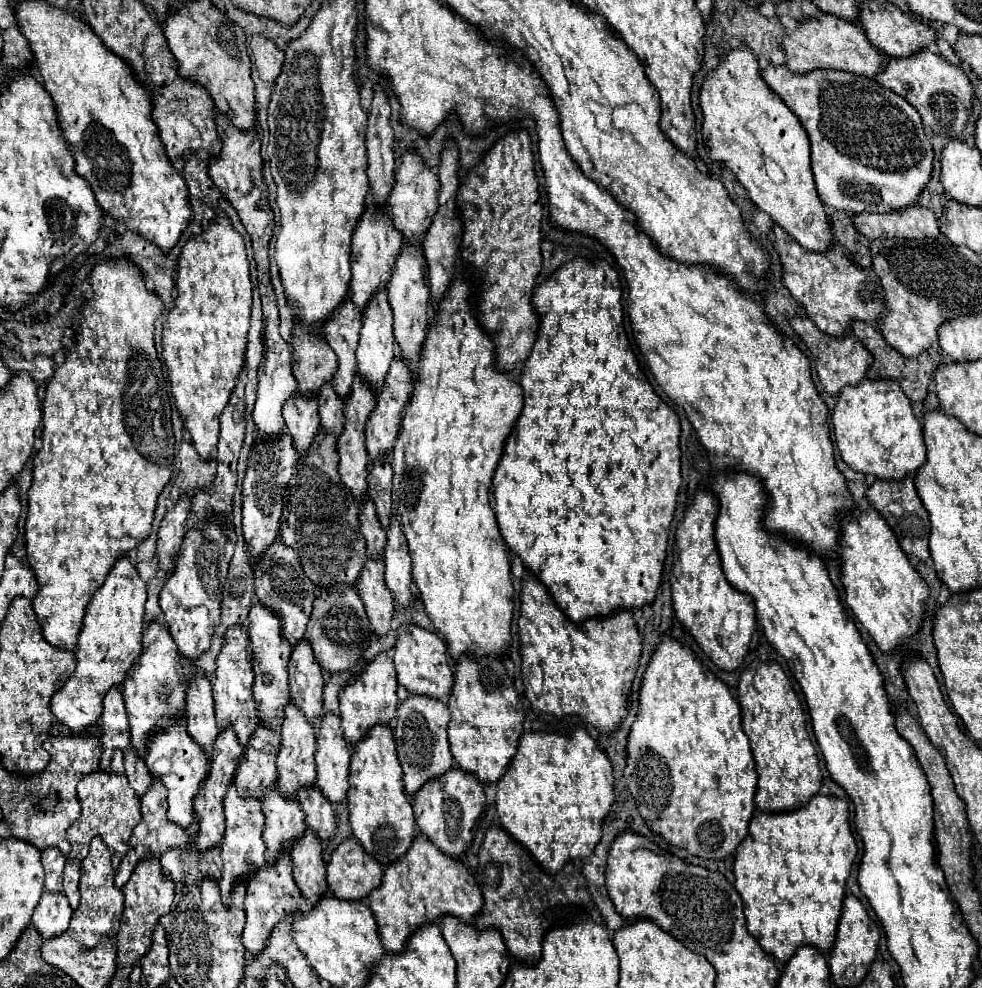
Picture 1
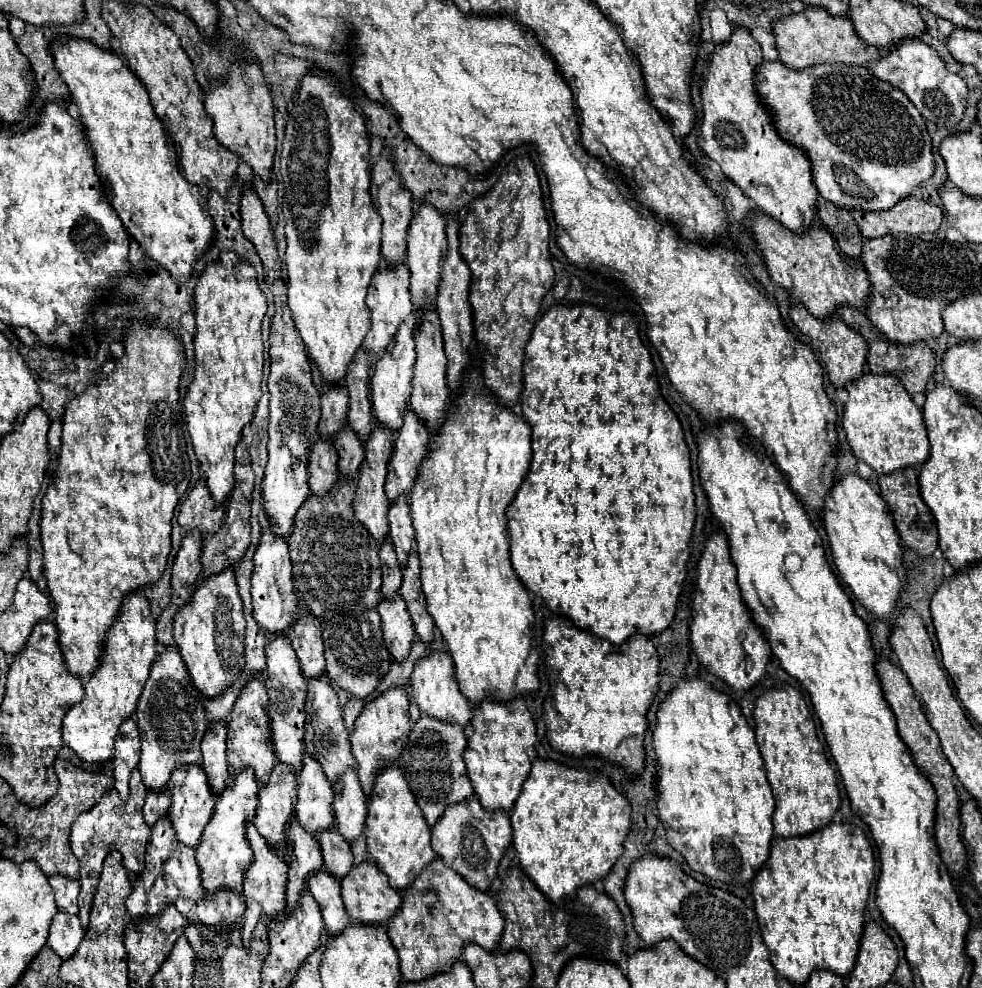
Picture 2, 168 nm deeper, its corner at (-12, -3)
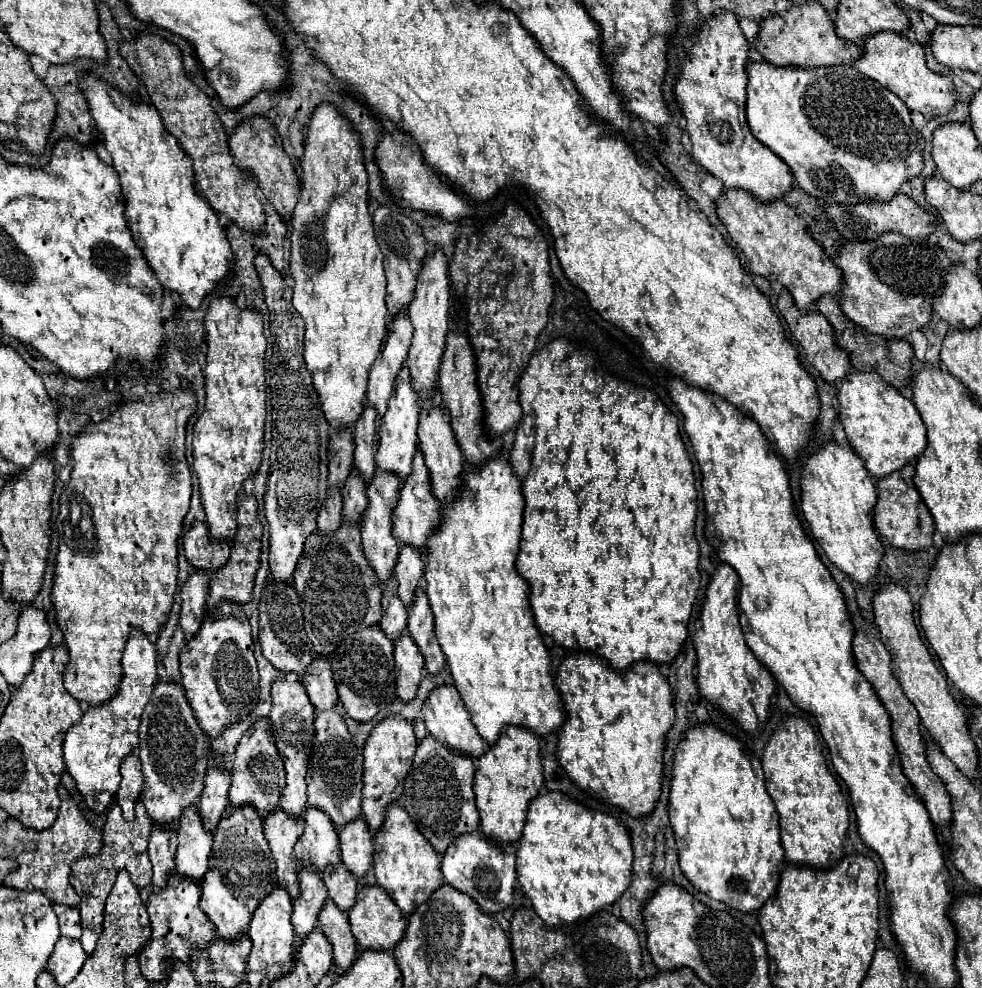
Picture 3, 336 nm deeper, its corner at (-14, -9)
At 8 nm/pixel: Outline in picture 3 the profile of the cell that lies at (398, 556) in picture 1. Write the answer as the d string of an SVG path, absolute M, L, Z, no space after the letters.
M420 587L416 589L414 603L408 607L408 631L426 659L426 671L440 673L446 665L446 659L434 635L434 617L428 605L428 597Z

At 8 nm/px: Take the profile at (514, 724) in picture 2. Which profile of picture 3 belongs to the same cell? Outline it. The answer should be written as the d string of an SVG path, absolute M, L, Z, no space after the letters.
M508 725L498 741L478 757L476 767L474 795L482 833L500 843L518 841L526 823L528 801L536 797L544 785L536 735L526 727Z

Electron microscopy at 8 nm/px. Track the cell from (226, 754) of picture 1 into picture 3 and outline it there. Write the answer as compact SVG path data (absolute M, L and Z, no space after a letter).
M252 805L236 807L234 813L226 813L216 831L210 853L210 869L200 879L200 909L206 911L214 923L216 933L226 939L236 939L246 933L254 907L276 885L276 867L272 863L270 847L262 833L262 819Z

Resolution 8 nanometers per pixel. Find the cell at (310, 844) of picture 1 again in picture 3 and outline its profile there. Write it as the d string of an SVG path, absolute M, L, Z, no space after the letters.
M326 899L324 909L318 915L318 923L322 925L324 935L332 943L336 965L340 967L340 971L348 969L358 955L358 945L350 931L348 913L342 911L332 899Z

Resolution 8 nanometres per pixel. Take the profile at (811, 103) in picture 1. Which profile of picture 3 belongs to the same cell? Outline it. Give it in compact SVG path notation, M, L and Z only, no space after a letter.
M760 61L760 63L748 63L748 101L746 101L746 113L748 113L748 125L752 129L754 135L758 135L758 139L770 147L780 159L784 159L784 163L788 163L798 187L802 191L806 191L808 195L824 201L824 203L860 203L860 201L876 201L876 203L886 203L888 199L892 199L894 195L900 193L902 183L918 177L922 173L924 167L924 137L920 135L920 131L912 125L910 119L910 109L904 105L904 101L894 95L892 91L888 91L886 87L882 87L880 83L876 83L874 79L864 77L856 67L852 65L836 65L836 67L816 67L816 69L792 69L792 67L776 67L768 61Z

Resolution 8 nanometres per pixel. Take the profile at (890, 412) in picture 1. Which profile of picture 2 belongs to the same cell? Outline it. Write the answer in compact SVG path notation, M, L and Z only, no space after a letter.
M864 373L844 385L848 399L844 403L844 431L856 459L868 463L878 475L922 465L930 453L922 411L894 375Z

